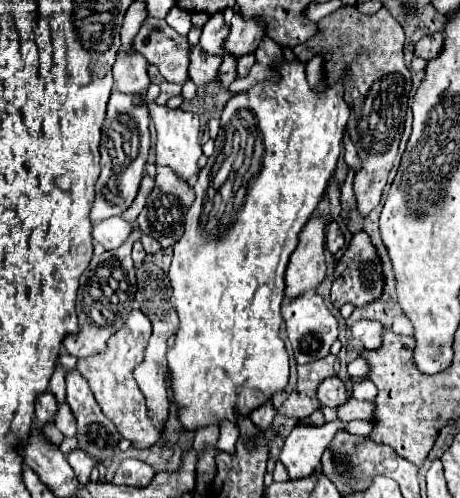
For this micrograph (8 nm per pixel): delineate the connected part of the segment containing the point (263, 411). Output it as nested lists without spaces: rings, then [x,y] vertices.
[[[271,404],[261,406],[259,410],[255,410],[255,414],[251,414],[251,422],[253,422],[261,432],[273,430],[273,420],[275,420],[275,408],[273,408]]]

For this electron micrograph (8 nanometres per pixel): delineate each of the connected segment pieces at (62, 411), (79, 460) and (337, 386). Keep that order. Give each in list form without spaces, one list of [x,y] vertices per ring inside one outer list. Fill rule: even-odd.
[[[61,404],[59,406],[59,412],[55,416],[55,426],[61,430],[61,434],[65,438],[73,438],[75,436],[75,416],[71,412],[71,408],[67,404]]]
[[[75,450],[75,452],[71,452],[67,456],[67,460],[69,460],[69,464],[71,464],[71,468],[73,468],[75,476],[77,476],[77,480],[79,482],[89,482],[89,474],[91,474],[91,470],[95,466],[91,462],[91,458],[87,458],[87,454],[83,454],[83,450]]]
[[[339,376],[327,378],[327,380],[319,386],[317,396],[319,396],[321,404],[323,404],[323,406],[329,406],[329,408],[341,408],[343,404],[349,402],[347,386],[345,386],[345,382],[343,382]]]

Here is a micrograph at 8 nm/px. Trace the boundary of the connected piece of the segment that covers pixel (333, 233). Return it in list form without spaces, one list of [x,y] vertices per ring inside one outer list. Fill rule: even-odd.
[[[331,222],[327,226],[327,250],[335,256],[339,250],[343,250],[343,246],[345,246],[345,234],[337,226],[337,222]]]

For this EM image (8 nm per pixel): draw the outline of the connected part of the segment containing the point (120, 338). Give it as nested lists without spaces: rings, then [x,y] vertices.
[[[133,310],[129,314],[125,326],[109,338],[105,352],[101,352],[99,356],[77,360],[77,370],[89,382],[103,414],[113,420],[113,424],[117,426],[117,430],[123,438],[131,440],[133,446],[141,448],[141,450],[151,448],[161,438],[161,432],[155,426],[151,426],[151,420],[149,420],[147,408],[145,408],[145,398],[133,378],[133,370],[143,362],[149,338],[151,338],[149,318],[141,310]]]

